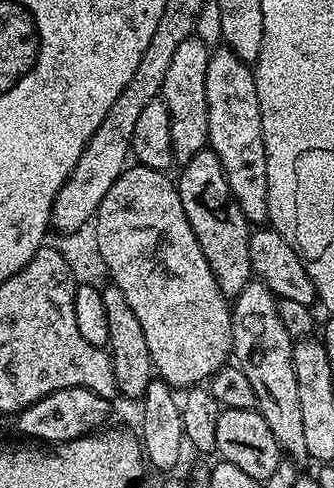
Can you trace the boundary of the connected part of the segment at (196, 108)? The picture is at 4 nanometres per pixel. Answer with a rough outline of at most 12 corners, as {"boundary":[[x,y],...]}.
{"boundary":[[184,39],[160,96],[178,163],[208,145],[211,46]]}

